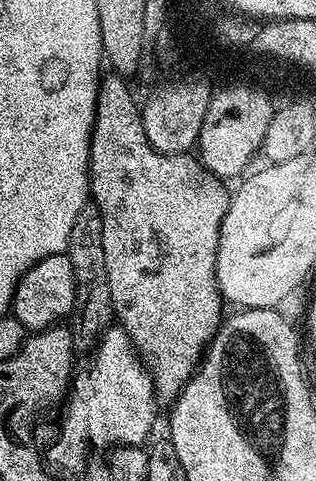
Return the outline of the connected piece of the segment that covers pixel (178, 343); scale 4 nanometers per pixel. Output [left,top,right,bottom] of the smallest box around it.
[89,73,229,401]

